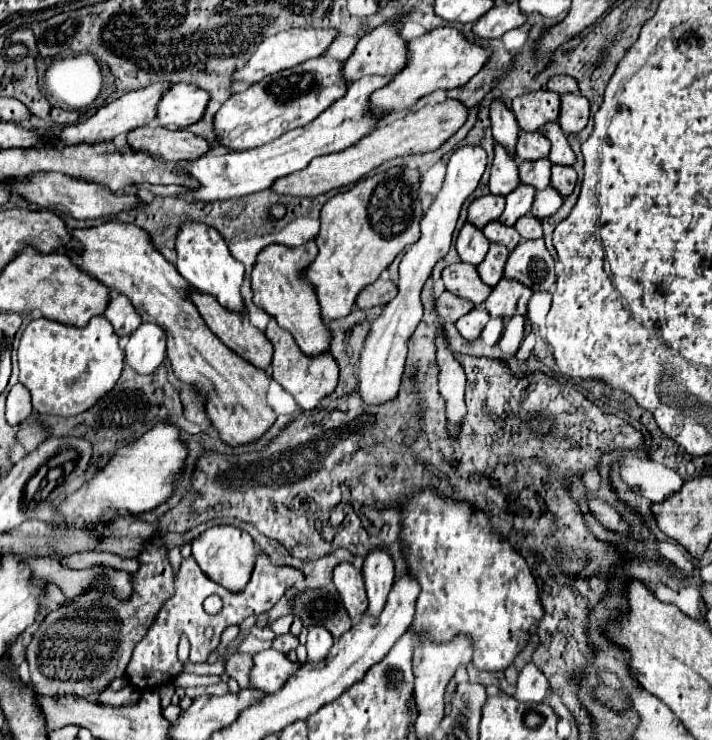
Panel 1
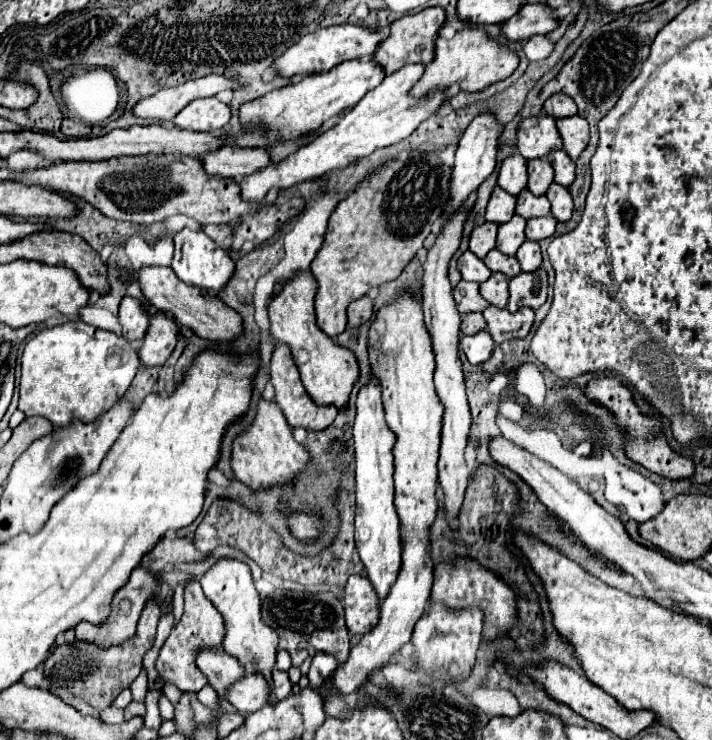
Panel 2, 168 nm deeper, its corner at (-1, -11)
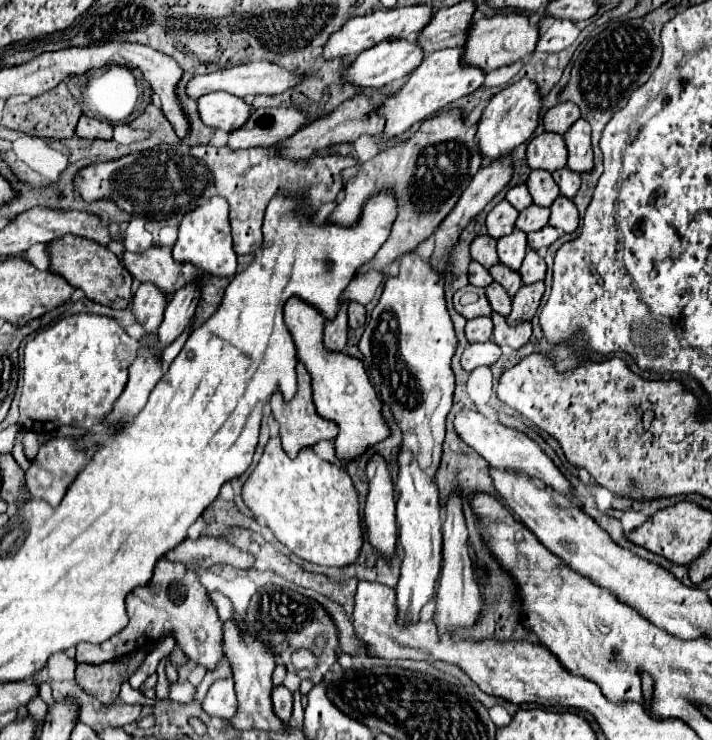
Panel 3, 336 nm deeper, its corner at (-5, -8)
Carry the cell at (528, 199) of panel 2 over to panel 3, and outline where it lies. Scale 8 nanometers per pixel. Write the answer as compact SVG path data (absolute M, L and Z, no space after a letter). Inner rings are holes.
M530 205L528 209L524 209L518 219L516 219L516 229L524 231L524 233L532 233L532 231L540 231L546 223L548 223L548 215L550 209L546 207L538 207L538 205Z

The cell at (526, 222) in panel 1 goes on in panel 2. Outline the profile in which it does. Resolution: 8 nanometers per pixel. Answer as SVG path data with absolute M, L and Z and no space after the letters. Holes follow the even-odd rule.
M526 240L526 242L518 248L516 258L520 260L520 266L522 266L524 272L532 272L532 270L536 270L536 268L542 264L540 244L538 244L538 242L532 242L532 240Z

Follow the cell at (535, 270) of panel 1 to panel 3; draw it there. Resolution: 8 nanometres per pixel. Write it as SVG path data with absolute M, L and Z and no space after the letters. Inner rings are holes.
M538 281L534 285L524 285L516 297L512 299L512 313L506 317L508 325L518 325L522 321L532 321L534 313L538 311L540 299L544 295L544 283Z

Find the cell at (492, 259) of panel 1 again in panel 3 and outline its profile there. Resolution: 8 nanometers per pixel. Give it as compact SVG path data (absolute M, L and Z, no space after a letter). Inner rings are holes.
M490 283L488 287L486 287L486 297L488 297L488 301L490 301L490 307L496 311L496 313L500 313L500 315L508 315L510 313L510 297L508 297L508 293L504 291L504 287L502 285L498 285L498 283Z

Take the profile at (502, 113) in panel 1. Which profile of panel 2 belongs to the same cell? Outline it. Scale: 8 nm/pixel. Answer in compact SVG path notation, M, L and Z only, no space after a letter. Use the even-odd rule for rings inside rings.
M518 152L506 156L500 166L498 186L506 192L518 196L518 192L526 186L526 160Z

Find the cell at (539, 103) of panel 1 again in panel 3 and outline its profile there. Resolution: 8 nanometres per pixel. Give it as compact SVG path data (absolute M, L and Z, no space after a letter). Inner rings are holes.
M542 133L528 143L528 165L532 169L544 169L554 173L556 169L566 167L566 145L564 139L556 133Z

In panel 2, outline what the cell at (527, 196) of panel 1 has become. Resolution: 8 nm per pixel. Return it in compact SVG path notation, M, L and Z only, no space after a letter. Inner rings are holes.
M516 214L512 216L512 220L508 220L508 224L500 224L496 248L500 248L500 252L504 252L508 256L514 256L516 250L520 248L520 244L526 240L524 226L526 226L526 220Z

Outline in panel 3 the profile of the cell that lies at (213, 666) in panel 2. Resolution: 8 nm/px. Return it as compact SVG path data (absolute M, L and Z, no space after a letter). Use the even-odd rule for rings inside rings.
M160 559L152 577L150 587L138 587L126 597L128 617L130 623L116 633L116 637L110 637L108 641L100 645L92 643L80 643L76 647L76 663L88 663L88 665L100 665L108 663L120 657L130 655L132 651L138 651L146 643L158 641L162 635L172 635L176 639L176 645L184 649L184 653L198 665L206 669L216 669L222 653L222 621L216 613L214 603L208 597L208 591L202 587L198 575L184 563L172 563L168 559Z

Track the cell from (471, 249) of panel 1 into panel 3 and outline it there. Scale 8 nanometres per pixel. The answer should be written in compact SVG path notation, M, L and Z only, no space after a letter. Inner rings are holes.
M476 261L470 263L468 275L470 275L470 285L476 285L476 287L488 287L488 285L492 283L492 277L490 277L488 269L482 267L482 265L476 263Z

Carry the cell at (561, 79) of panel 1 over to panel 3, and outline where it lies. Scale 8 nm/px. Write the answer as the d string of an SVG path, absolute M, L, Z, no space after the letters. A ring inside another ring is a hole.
M560 103L546 111L544 115L544 129L550 133L564 135L570 125L574 125L580 119L580 109L574 103Z

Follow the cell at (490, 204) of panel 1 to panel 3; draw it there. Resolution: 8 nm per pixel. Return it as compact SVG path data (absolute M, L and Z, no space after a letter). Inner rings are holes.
M480 235L472 241L470 247L470 255L474 261L478 261L480 265L484 265L486 269L490 269L492 265L498 265L498 255L496 255L496 241L488 235Z

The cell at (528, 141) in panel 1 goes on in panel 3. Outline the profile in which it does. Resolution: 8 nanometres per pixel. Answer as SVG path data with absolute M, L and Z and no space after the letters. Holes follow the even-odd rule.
M540 169L530 173L526 187L528 187L534 203L540 207L550 207L560 195L560 189L556 187L552 175L548 175L548 171L540 171Z

